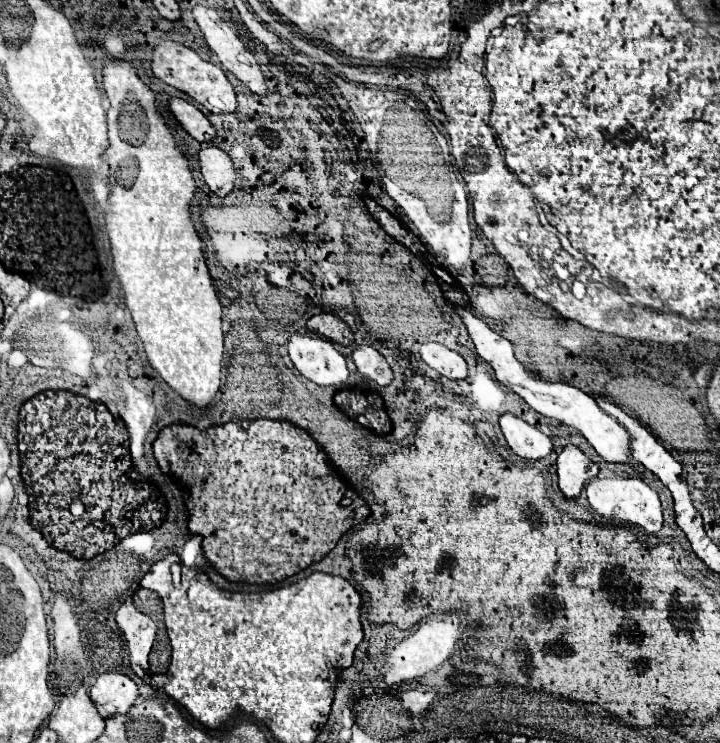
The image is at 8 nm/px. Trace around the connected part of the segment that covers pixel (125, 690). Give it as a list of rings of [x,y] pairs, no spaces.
[[[105,672],[89,690],[89,698],[103,718],[125,714],[137,698],[135,682],[119,672]]]

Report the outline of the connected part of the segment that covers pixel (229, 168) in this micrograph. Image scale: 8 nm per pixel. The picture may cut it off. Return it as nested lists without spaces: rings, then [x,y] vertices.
[[[201,148],[197,154],[199,166],[201,166],[201,174],[205,184],[211,188],[211,192],[215,192],[217,196],[227,196],[233,190],[233,182],[235,182],[235,168],[229,160],[229,156],[215,148]]]

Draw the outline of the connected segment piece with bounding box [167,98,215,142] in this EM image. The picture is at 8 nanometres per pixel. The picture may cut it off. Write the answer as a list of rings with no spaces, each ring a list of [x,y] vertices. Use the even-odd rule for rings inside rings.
[[[169,98],[167,106],[171,114],[175,116],[175,120],[181,124],[181,128],[189,136],[193,136],[199,142],[211,142],[215,138],[215,128],[211,126],[211,122],[205,118],[205,114],[197,106],[181,98]]]

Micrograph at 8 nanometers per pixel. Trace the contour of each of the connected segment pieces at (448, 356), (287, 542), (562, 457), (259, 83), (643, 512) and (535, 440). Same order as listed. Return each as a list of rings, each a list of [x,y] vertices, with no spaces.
[[[427,342],[427,344],[421,346],[419,354],[421,354],[421,358],[423,358],[423,362],[427,366],[431,366],[433,370],[437,370],[439,374],[443,374],[447,378],[461,380],[461,378],[467,376],[467,364],[465,364],[465,360],[457,352],[449,350],[443,344]]]
[[[237,420],[207,430],[173,424],[159,432],[153,454],[165,474],[175,476],[187,492],[187,528],[201,536],[205,560],[231,582],[275,584],[319,562],[339,538],[369,516],[369,508],[341,478],[319,444],[291,422]]]
[[[565,446],[557,458],[557,476],[559,476],[559,490],[565,498],[573,500],[581,494],[581,488],[587,480],[597,476],[597,466],[575,446]]]
[[[195,6],[191,12],[193,12],[193,18],[195,18],[195,22],[199,24],[203,36],[205,36],[207,46],[217,54],[219,62],[223,64],[223,68],[229,70],[235,78],[239,78],[239,82],[243,82],[251,92],[255,92],[255,94],[265,94],[265,92],[267,92],[265,78],[263,78],[263,74],[261,74],[261,70],[259,70],[259,64],[257,64],[257,60],[253,58],[253,54],[243,46],[239,32],[237,36],[238,26],[230,21],[221,20],[215,10],[205,8],[205,6]]]
[[[595,478],[587,486],[587,500],[591,508],[603,518],[639,524],[649,534],[659,532],[663,526],[663,510],[659,496],[641,478]]]
[[[503,414],[499,420],[499,426],[509,448],[517,456],[523,456],[527,460],[539,460],[553,450],[549,436],[545,436],[541,430],[537,430],[535,426],[529,426],[527,422],[523,422],[513,414]]]

